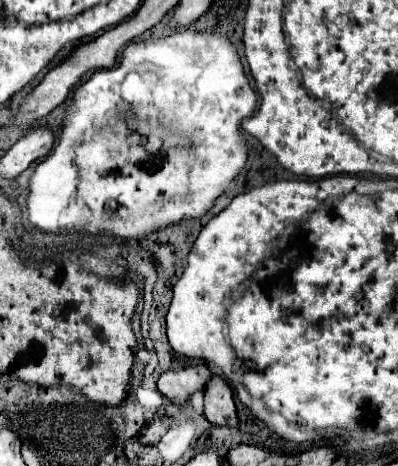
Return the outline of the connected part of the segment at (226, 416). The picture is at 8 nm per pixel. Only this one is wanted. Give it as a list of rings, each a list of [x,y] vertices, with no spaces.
[[[214,376],[204,392],[204,416],[212,426],[238,426],[238,416],[236,416],[236,406],[234,406],[234,398],[232,398],[232,390],[230,386]]]

